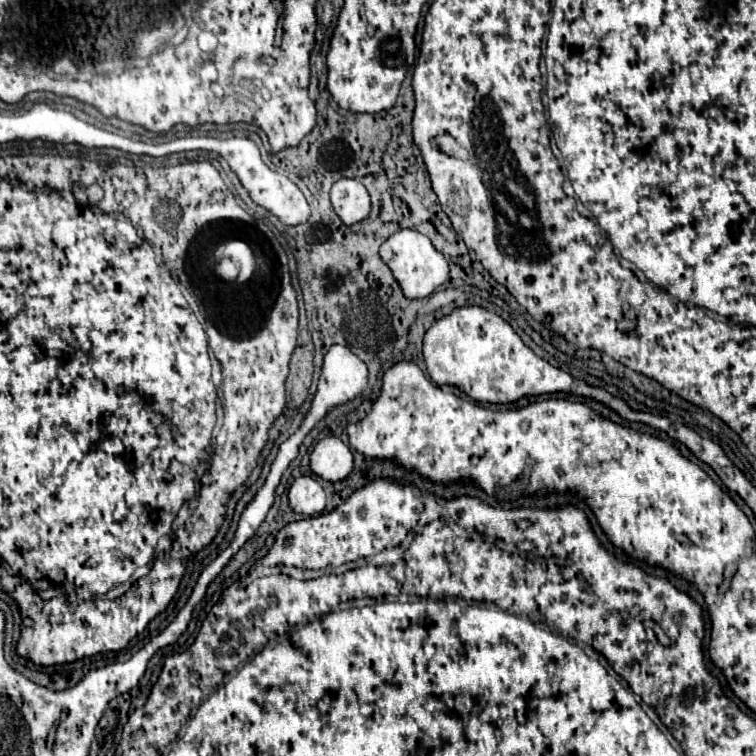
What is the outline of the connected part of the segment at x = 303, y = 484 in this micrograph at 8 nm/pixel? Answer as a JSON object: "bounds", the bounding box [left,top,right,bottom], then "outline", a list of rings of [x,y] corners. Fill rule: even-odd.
{"bounds":[288,477,326,515],"outline":[[[298,477],[288,489],[288,505],[300,515],[318,515],[326,505],[324,489],[312,477]]]}

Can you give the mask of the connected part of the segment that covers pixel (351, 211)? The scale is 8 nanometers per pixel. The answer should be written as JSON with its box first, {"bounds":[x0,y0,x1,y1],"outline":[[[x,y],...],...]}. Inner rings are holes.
{"bounds":[330,177,370,225],"outline":[[[340,177],[332,185],[330,199],[332,199],[336,215],[346,225],[354,225],[370,215],[370,195],[358,179]]]}

